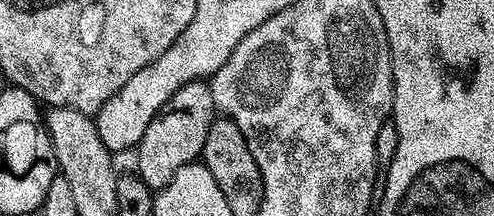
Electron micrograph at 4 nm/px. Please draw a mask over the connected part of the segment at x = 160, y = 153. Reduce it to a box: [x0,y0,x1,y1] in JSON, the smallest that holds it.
[135,79,217,193]

